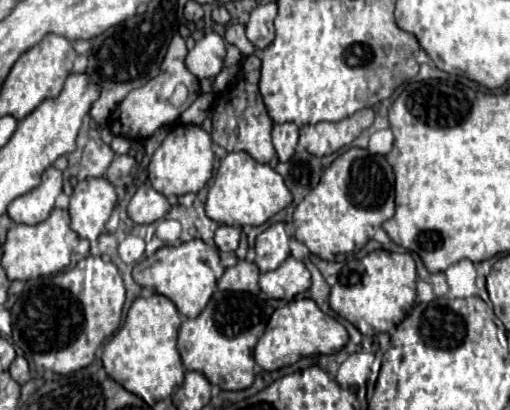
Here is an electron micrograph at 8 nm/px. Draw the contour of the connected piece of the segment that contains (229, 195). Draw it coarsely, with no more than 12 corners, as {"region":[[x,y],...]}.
{"region":[[228,153],[208,189],[220,225],[262,225],[292,193],[270,165]]}

